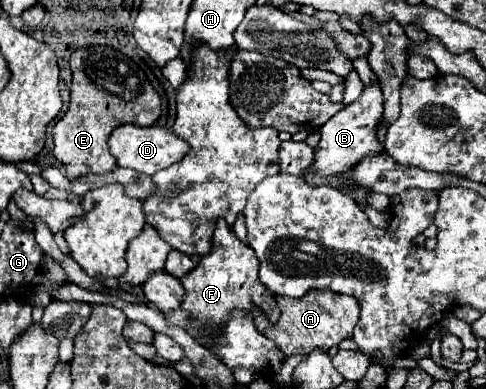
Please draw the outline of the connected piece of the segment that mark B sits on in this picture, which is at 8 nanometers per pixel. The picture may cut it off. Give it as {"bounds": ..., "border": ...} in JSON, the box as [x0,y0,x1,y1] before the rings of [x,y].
{"bounds":[302,84,384,210],"border":[[[378,84],[366,86],[362,96],[348,104],[346,108],[342,108],[338,114],[334,114],[326,124],[320,126],[320,144],[314,148],[314,162],[312,166],[302,174],[304,180],[310,186],[330,186],[336,188],[340,192],[350,194],[350,198],[354,198],[354,202],[364,210],[368,206],[368,188],[360,186],[358,182],[350,180],[346,174],[366,156],[378,156],[382,154],[382,144],[376,138],[376,126],[382,118],[384,112],[384,98],[382,98],[382,90]]]}

